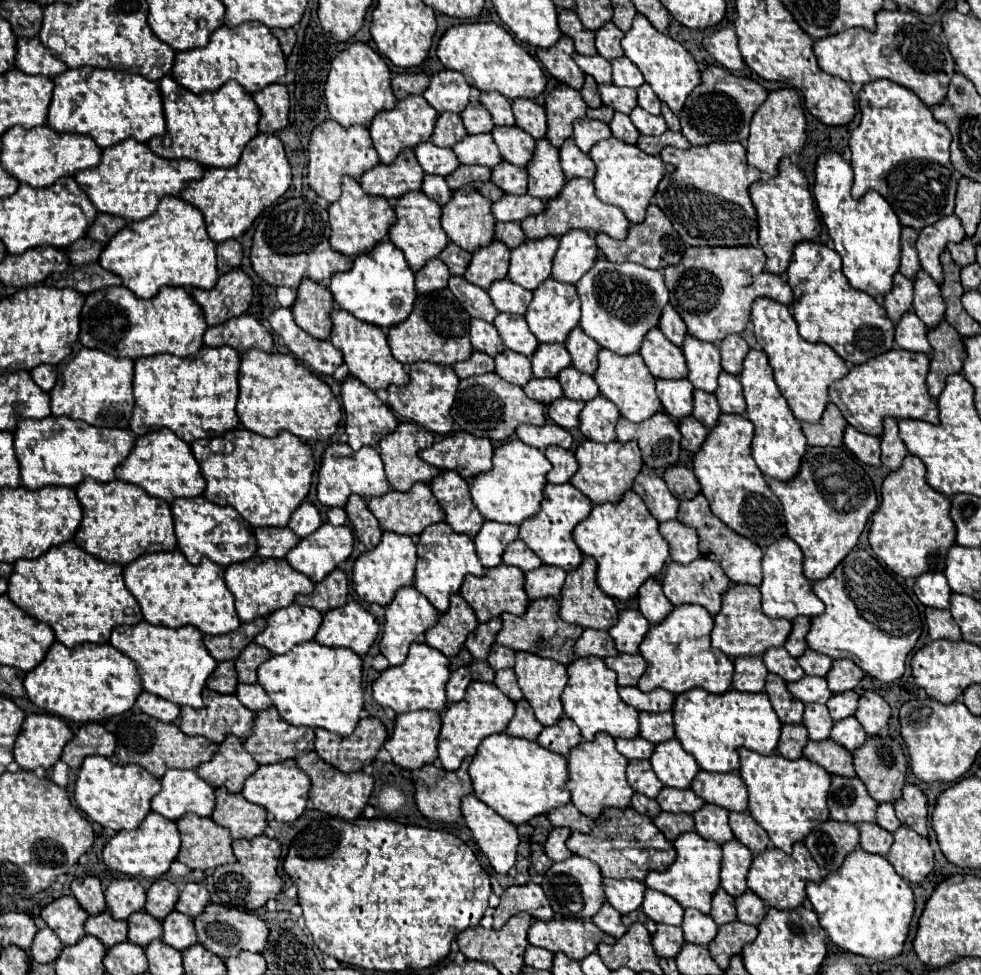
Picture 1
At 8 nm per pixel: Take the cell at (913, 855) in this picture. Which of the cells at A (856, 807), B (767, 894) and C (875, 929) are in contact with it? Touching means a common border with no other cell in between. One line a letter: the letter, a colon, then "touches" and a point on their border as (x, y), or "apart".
A: apart
B: apart
C: touches (897, 872)

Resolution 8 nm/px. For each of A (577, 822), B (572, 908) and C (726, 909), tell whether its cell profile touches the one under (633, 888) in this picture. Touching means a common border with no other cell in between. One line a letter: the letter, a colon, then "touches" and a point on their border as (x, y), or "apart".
A: apart
B: touches (604, 890)
C: apart

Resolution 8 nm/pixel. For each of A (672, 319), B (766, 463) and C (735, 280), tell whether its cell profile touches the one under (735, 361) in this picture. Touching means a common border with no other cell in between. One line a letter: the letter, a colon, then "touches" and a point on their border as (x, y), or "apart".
A: apart
B: touches (743, 361)
C: touches (728, 334)

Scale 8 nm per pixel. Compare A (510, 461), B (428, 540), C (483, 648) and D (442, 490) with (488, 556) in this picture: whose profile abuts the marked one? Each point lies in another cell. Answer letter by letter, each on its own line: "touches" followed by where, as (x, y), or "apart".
A: touches (501, 523)
B: touches (477, 556)
C: apart
D: touches (479, 530)

